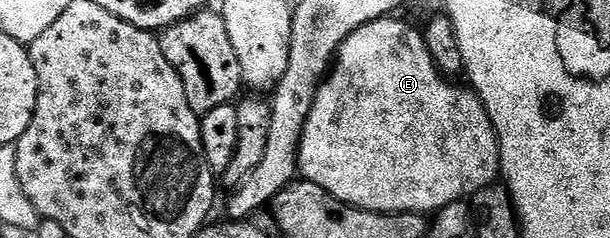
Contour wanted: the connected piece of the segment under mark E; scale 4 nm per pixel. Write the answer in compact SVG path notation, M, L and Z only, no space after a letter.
M388 16L381 20L373 20L357 32L353 32L339 45L339 52L333 59L333 65L320 85L315 103L312 106L311 116L307 121L303 144L301 147L301 161L299 174L306 181L325 188L347 206L356 206L358 210L372 210L378 214L422 214L434 215L445 209L449 204L470 199L481 190L486 190L500 177L501 163L499 160L499 137L489 120L489 112L485 112L485 104L475 94L475 91L466 85L454 86L454 81L448 80L430 55L424 35L407 22L402 22L399 16Z

